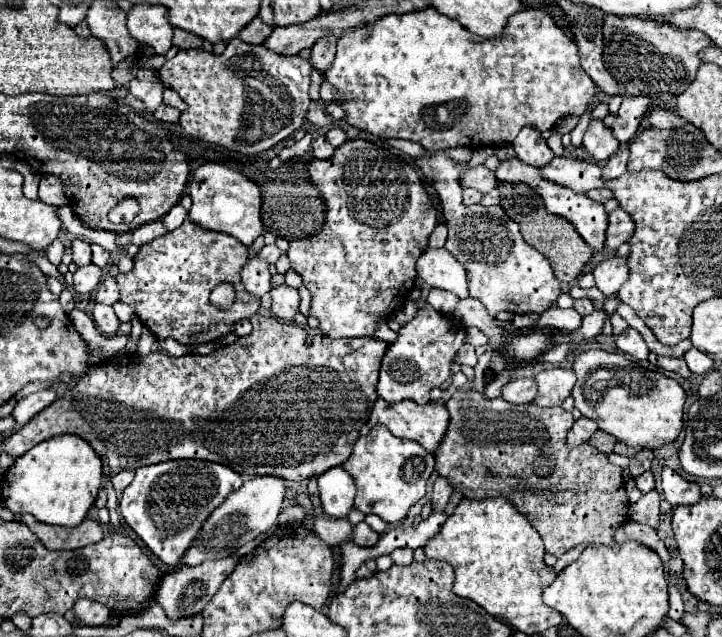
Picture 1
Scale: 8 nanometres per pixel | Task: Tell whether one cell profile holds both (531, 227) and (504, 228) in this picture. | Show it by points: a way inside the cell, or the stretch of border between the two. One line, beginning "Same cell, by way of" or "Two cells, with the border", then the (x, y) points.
Two cells, with the border (499, 204), (501, 210), (504, 210), (506, 215), (520, 226), (524, 241), (540, 251), (550, 261), (556, 279), (563, 286)

